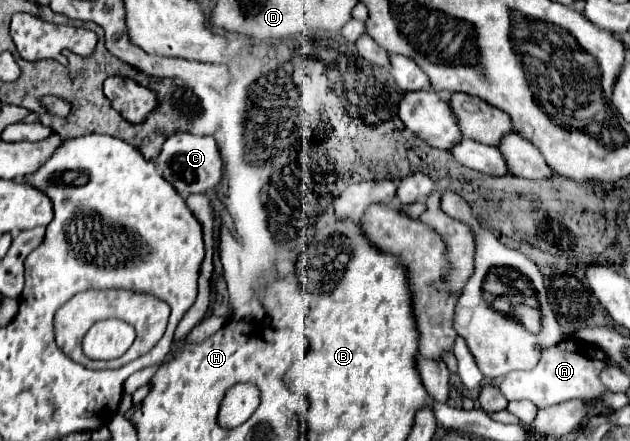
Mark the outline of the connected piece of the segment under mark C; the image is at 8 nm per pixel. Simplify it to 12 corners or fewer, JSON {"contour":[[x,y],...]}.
{"contour":[[174,133],[156,165],[178,193],[222,179],[212,137]]}

